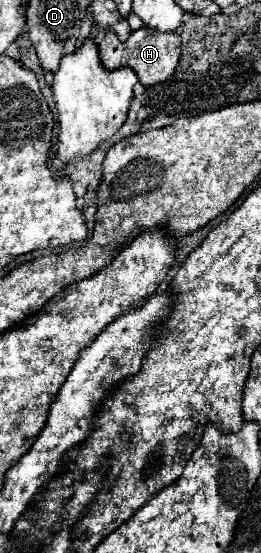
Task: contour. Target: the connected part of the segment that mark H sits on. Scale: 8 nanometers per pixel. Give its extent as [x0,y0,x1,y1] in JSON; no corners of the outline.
[98,27,180,87]

